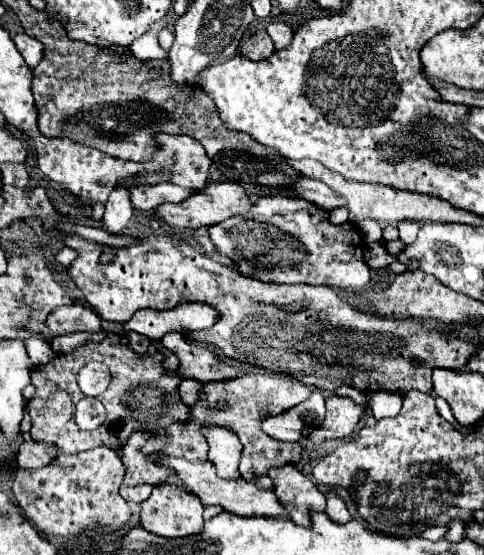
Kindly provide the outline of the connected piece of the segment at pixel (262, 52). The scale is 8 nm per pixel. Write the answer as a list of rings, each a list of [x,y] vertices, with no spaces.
[[[258,32],[258,34],[250,36],[248,40],[244,40],[242,46],[240,46],[240,54],[244,54],[246,58],[252,58],[252,60],[270,58],[274,50],[276,48],[274,48],[272,38],[268,36],[268,32]]]

